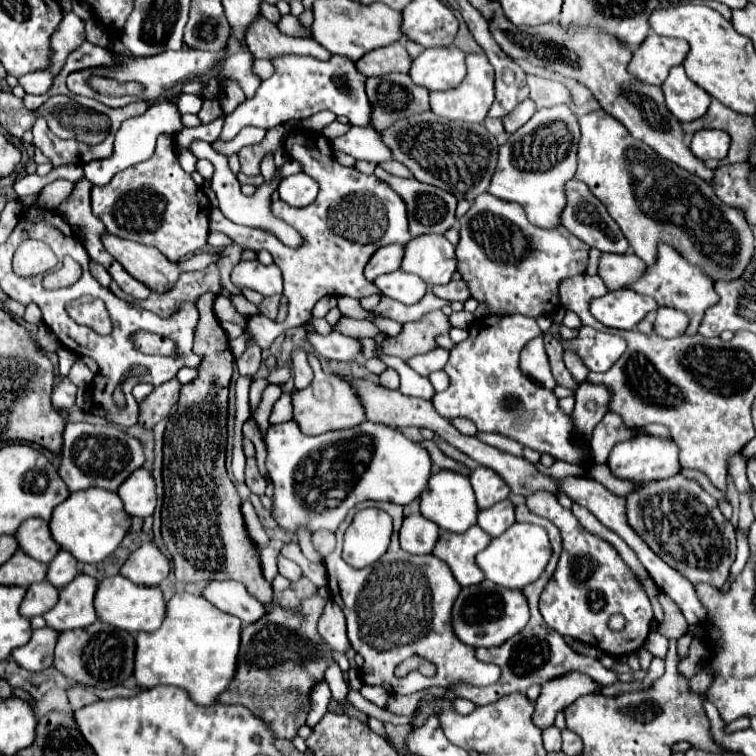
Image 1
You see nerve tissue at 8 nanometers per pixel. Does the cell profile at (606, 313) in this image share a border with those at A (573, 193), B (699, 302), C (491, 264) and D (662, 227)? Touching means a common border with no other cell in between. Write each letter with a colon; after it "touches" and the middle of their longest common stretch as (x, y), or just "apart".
A: apart
B: touches (645, 295)
C: apart
D: apart

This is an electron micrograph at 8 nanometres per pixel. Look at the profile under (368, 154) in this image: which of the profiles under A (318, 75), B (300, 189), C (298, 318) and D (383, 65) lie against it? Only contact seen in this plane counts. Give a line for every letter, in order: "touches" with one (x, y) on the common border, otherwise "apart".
A: touches (360, 125)
B: apart
C: touches (331, 147)
D: apart

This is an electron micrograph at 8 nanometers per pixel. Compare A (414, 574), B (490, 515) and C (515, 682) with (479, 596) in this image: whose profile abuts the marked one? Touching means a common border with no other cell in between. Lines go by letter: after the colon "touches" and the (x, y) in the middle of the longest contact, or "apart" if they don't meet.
A: touches (451, 624)
B: apart
C: touches (515, 634)

